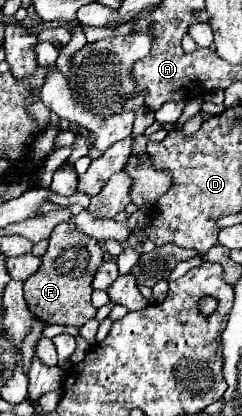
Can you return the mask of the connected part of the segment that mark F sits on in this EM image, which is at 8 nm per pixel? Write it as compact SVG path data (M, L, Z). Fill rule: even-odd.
M70 222L58 224L50 236L48 252L44 254L40 268L24 282L28 310L44 324L84 326L96 314L96 308L90 304L90 294L94 272L102 260L104 252L94 238L76 230L76 226Z

